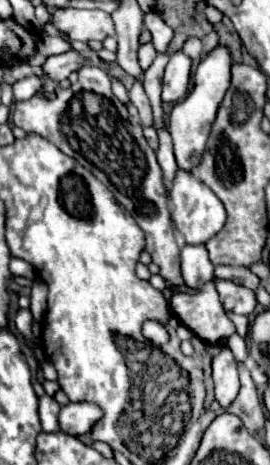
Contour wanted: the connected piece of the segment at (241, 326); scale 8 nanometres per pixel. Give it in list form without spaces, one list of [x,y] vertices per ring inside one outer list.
[[[228,314],[228,316],[230,316],[230,320],[234,322],[236,332],[238,332],[242,338],[246,338],[246,336],[248,336],[248,328],[250,328],[248,318],[246,318],[246,316],[238,316],[238,314]]]

